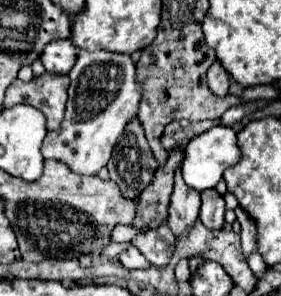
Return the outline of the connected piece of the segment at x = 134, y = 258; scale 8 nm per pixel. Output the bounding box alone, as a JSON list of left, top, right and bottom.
[118,246,148,268]

